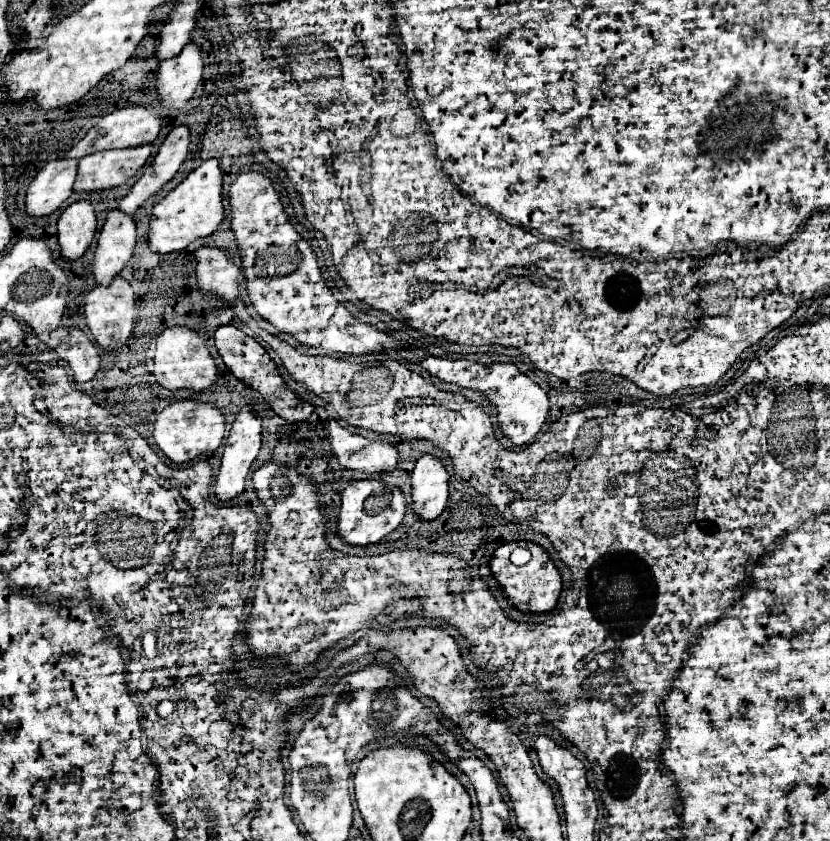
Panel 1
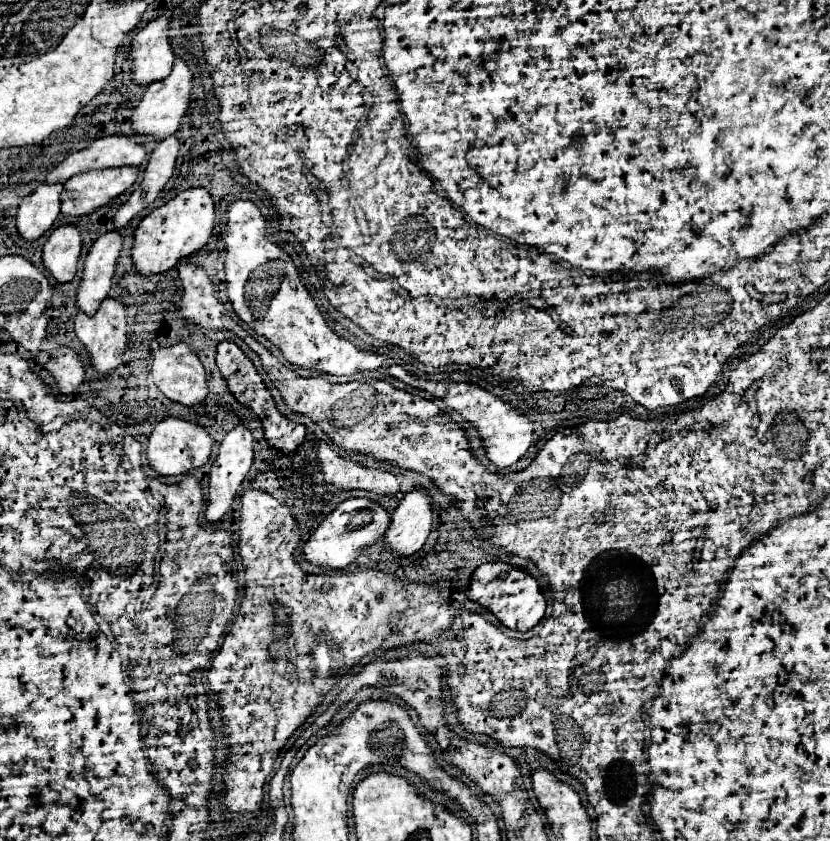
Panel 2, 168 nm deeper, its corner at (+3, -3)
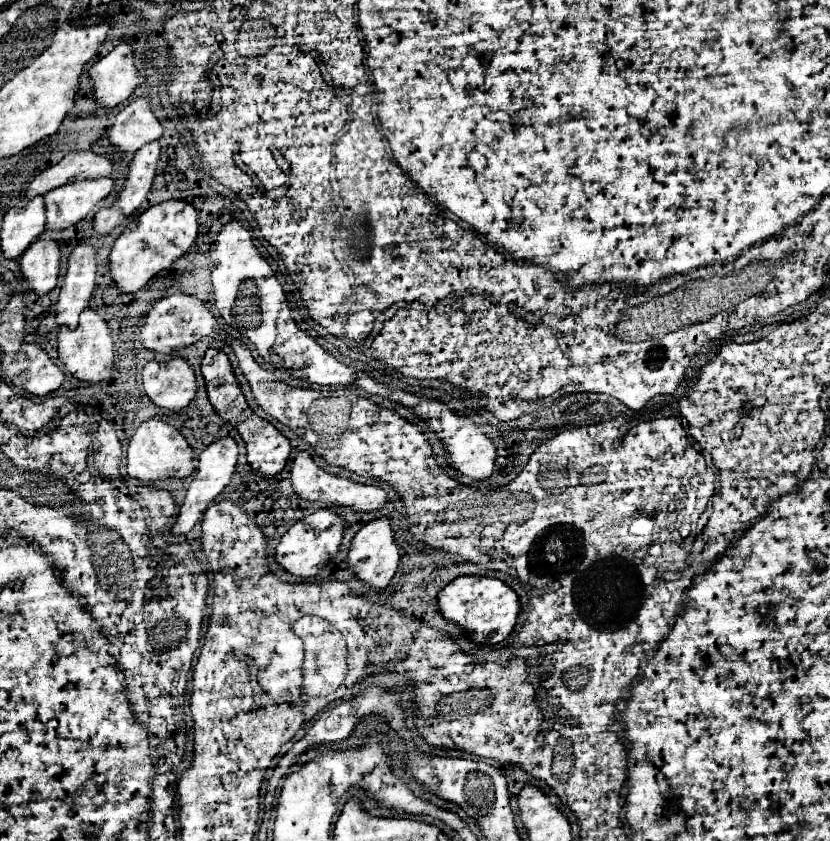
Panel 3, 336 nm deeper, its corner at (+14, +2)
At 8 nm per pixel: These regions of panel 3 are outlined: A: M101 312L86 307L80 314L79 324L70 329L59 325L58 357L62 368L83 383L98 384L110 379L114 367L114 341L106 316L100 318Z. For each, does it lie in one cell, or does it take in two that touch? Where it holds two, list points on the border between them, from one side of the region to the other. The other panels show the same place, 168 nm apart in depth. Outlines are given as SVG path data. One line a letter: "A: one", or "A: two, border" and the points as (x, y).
A: one

